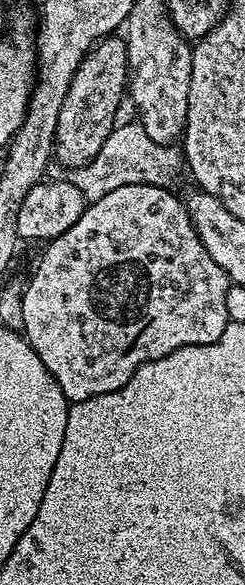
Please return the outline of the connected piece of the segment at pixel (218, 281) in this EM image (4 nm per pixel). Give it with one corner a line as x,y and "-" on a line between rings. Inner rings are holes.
122,185
117,187
117,191
109,191
109,195
101,195
101,199
90,202
73,227
69,227
64,234
46,242
44,249
47,250
44,251
43,258
40,259
39,266
36,267
35,274
31,277
31,282
23,289
22,332
25,334
27,342
33,347
33,351
37,351
41,363
45,363
45,367
53,375
53,379
57,379
68,402
93,399
97,395
117,391
121,387
125,387
125,383
129,383
131,376
145,363
149,363
153,359
161,359
181,347
213,343
222,335
229,323
229,316
227,317
229,278
227,273
210,258
209,251
202,245
198,231
191,222
186,204
180,199
178,201
170,193
171,191
170,188
161,185

